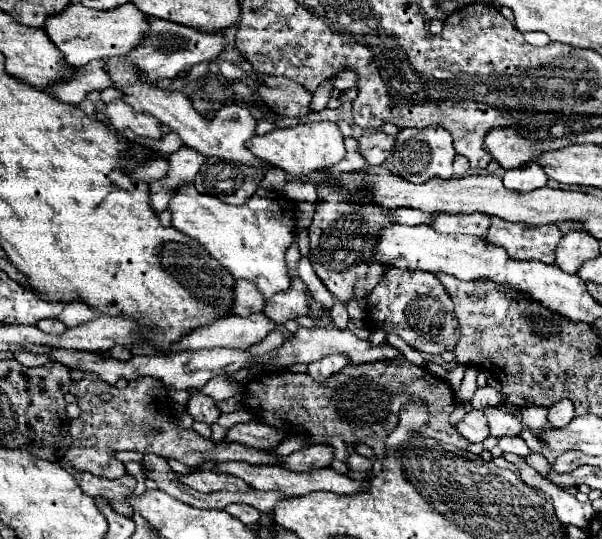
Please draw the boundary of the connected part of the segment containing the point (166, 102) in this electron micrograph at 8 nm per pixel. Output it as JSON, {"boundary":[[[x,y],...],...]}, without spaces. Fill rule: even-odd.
{"boundary":[[[112,57],[112,59],[106,59],[106,61],[108,61],[108,73],[110,73],[112,81],[116,83],[118,89],[122,89],[126,93],[124,101],[128,105],[132,105],[134,111],[152,115],[160,123],[172,127],[172,131],[176,131],[180,135],[184,145],[188,145],[192,149],[198,149],[206,157],[220,157],[220,159],[226,159],[226,161],[240,161],[240,163],[244,163],[252,169],[260,169],[264,173],[272,169],[264,161],[256,159],[244,145],[250,137],[254,137],[254,127],[256,127],[256,119],[252,117],[252,113],[246,107],[236,105],[236,103],[224,105],[220,111],[216,111],[214,119],[206,119],[200,113],[196,113],[196,109],[192,107],[192,101],[186,93],[152,89],[150,83],[138,79],[136,69],[128,61],[122,61],[122,57]]]}

